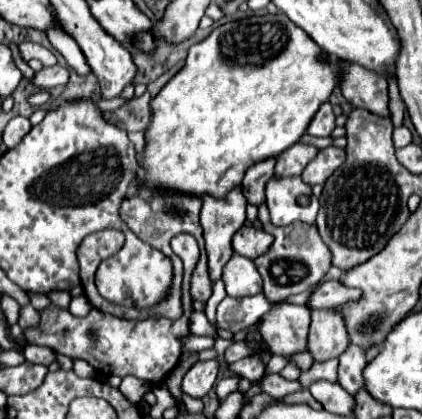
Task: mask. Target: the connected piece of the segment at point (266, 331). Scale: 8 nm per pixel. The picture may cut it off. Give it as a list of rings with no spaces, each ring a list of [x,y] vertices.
[[[282,304],[274,306],[262,320],[258,332],[264,336],[272,354],[308,350],[308,308]]]

